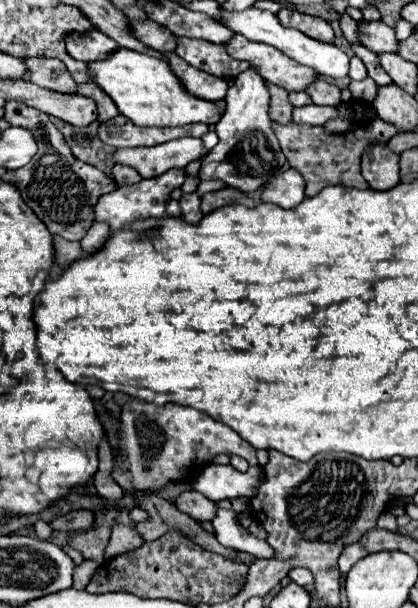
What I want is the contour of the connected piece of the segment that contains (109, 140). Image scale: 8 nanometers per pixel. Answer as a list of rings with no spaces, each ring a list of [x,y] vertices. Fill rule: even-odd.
[[[119,114],[103,122],[97,130],[97,136],[101,142],[109,146],[133,148],[133,146],[155,146],[155,144],[163,144],[183,136],[203,136],[207,130],[209,130],[207,124],[185,124],[175,128],[141,128],[131,124],[131,120]]]

